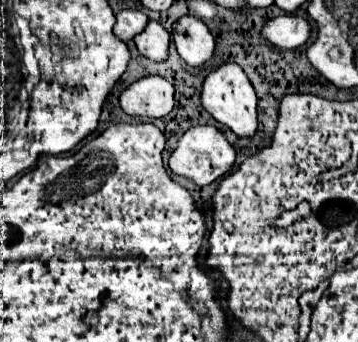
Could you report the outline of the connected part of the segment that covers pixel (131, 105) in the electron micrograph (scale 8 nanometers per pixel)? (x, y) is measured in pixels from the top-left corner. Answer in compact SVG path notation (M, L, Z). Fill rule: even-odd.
M149 75L121 93L121 107L131 117L167 117L175 107L175 87L159 75Z

